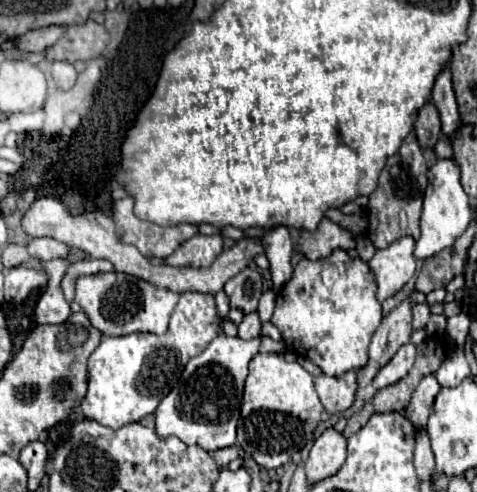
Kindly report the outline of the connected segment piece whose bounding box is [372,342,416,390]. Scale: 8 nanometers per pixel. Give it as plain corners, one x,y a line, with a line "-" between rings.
412,342
404,344
404,346
394,354
394,358
392,358
384,368
380,368
380,372
376,374
372,386
374,386
376,390
380,390
380,388
386,388
386,386
398,382
400,378
404,378
404,376
408,374
408,370
412,368
414,358
416,358
416,346
414,346

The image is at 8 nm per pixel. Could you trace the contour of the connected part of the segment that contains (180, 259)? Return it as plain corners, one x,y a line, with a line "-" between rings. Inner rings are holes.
196,234
188,242
184,242
172,256
166,258
170,266
210,266
214,258
222,252
222,238
218,234
214,236
202,236

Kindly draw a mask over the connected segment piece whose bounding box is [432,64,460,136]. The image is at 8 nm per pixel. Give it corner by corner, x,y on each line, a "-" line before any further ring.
448,64
442,68
442,72
438,74
434,88
432,88
432,102
440,112
442,118
442,132
446,136
452,136
454,130
460,124
460,114
458,114
458,106
456,106
456,98
454,98
454,90
452,90
452,74

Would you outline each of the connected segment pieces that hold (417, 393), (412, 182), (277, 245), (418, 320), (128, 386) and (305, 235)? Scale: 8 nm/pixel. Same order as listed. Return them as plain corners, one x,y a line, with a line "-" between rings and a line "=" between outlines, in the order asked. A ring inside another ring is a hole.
434,376
422,378
420,384
416,386
410,398
410,404
406,406
406,416
412,420
412,424
418,430
426,428
426,422
428,422
428,416
430,416
430,410
438,392
440,392
440,384
436,382
=
408,134
408,138
402,142
400,150
386,160
386,166
384,166
384,170
380,174
380,184
368,196
370,198
370,202
368,202
370,238
372,238
376,248
386,248
392,242
396,242
398,238
406,236
406,234
410,234
410,236
414,236
418,240
418,236
420,236
418,218
420,216
406,218
406,228
402,228
400,218
398,218
398,210
422,210
422,192
428,186
426,172
428,172
428,168
426,168
426,162
422,158
422,150
420,150
420,146
416,142
416,136
-
410,224
414,224
414,226
410,228
=
278,226
276,230
268,232
264,236
264,248
266,258
270,262
270,274
272,274
272,288
278,292
290,278
292,278
292,252
294,244
290,238
290,232
286,226
=
414,304
412,306
412,316
414,316
414,328
426,326
430,318
430,306
428,304
=
182,292
166,334
136,332
118,338
102,338
88,358
88,394
80,404
84,416
104,426
120,428
154,414
160,400
172,390
174,382
178,382
188,360
206,350
216,334
218,312
214,294
=
322,218
316,230
302,230
300,234
300,252
308,260
326,258
334,248
350,250
354,246
356,242
352,238
352,232
332,222
330,218

